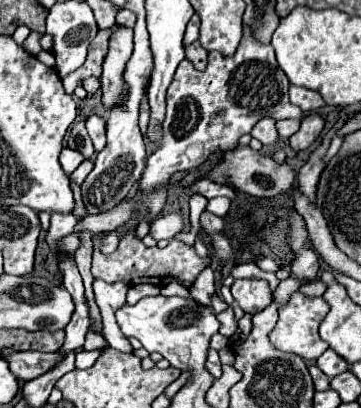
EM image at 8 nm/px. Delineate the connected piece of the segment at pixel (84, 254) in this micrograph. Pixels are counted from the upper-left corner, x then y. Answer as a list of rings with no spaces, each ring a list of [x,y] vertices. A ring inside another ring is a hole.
[[[79,231],[77,237],[81,237],[81,249],[77,249],[75,253],[75,261],[77,261],[77,267],[79,267],[79,273],[83,277],[83,283],[85,283],[85,297],[87,297],[87,303],[89,303],[89,313],[91,313],[91,329],[93,331],[101,331],[101,319],[99,319],[99,309],[95,305],[95,299],[93,299],[93,289],[91,289],[91,283],[93,283],[93,275],[91,275],[91,231]]]

